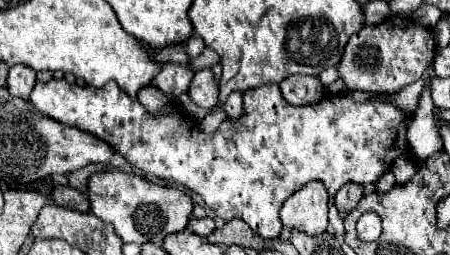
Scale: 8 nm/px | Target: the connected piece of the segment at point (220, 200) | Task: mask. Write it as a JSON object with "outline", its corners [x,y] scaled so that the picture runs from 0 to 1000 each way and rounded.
{"outline":[[[113,310],[113,318],[104,318],[104,325],[78,325],[78,341],[73,341],[69,373],[64,373],[64,396],[73,404],[73,420],[78,420],[87,443],[96,443],[96,451],[104,451],[104,459],[113,459],[113,467],[122,467],[122,475],[131,475],[131,482],[140,482],[140,490],[158,490],[158,498],[176,498],[180,514],[198,514],[202,529],[224,537],[229,553],[247,561],[247,569],[251,569],[291,647],[300,647],[304,663],[313,663],[313,671],[322,671],[322,678],[331,678],[331,686],[344,686],[344,694],[353,694],[353,702],[389,710],[389,718],[411,725],[416,741],[424,741],[424,749],[433,749],[438,765],[447,765],[451,788],[478,827],[482,851],[491,851],[491,859],[500,859],[500,867],[509,867],[509,859],[518,859],[518,851],[531,851],[531,859],[540,859],[567,914],[576,914],[576,922],[589,929],[589,937],[616,937],[616,929],[620,929],[624,890],[629,890],[629,875],[624,875],[624,859],[620,859],[620,820],[624,820],[624,804],[629,804],[629,788],[633,788],[638,773],[647,773],[656,749],[664,749],[673,725],[682,725],[682,710],[691,710],[691,702],[713,702],[713,710],[722,718],[731,765],[744,765],[749,741],[762,733],[762,725],[776,718],[776,710],[798,718],[798,725],[820,725],[820,718],[838,710],[856,671],[864,671],[869,639],[873,639],[882,616],[918,616],[918,639],[922,639],[927,655],[936,647],[936,631],[927,631],[927,616],[913,608],[909,569],[904,569],[904,490],[900,490],[900,467],[904,467],[904,459],[900,459],[900,443],[891,443],[891,435],[887,435],[878,412],[869,412],[869,404],[838,404],[838,396],[789,404],[789,396],[780,396],[776,380],[749,380],[749,373],[740,373],[740,380],[722,380],[718,396],[696,404],[696,412],[656,420],[656,412],[642,412],[642,404],[624,380],[620,333],[580,333],[576,349],[558,349],[558,357],[544,357],[544,365],[540,365],[540,451],[536,451],[531,467],[504,467],[504,475],[482,506],[478,529],[460,537],[460,529],[447,514],[447,498],[433,490],[433,482],[420,467],[420,451],[416,451],[402,420],[376,412],[371,435],[367,435],[362,451],[331,451],[304,388],[282,380],[282,365],[269,357],[264,333],[256,333],[256,325],[238,325],[238,333],[229,333],[224,349],[216,349],[216,341],[202,341],[202,333],[189,333],[189,341],[167,333],[167,325],[153,333],[144,310]]]}

